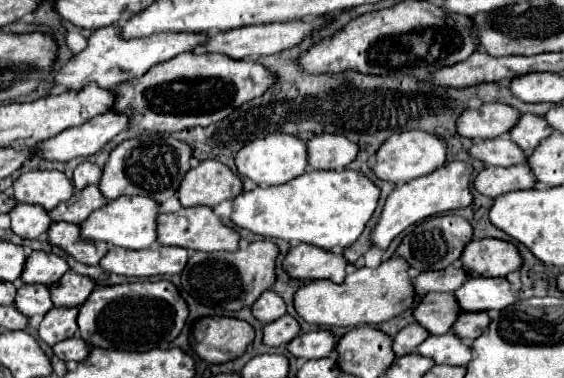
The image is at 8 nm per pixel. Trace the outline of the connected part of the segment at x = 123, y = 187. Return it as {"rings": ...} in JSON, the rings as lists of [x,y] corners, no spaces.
{"rings":[[[142,134],[132,140],[124,140],[116,146],[104,166],[104,174],[100,180],[100,190],[108,200],[114,200],[124,194],[140,194],[158,200],[160,204],[174,196],[180,188],[182,178],[190,170],[192,148],[190,144],[174,138],[172,134]]]}

